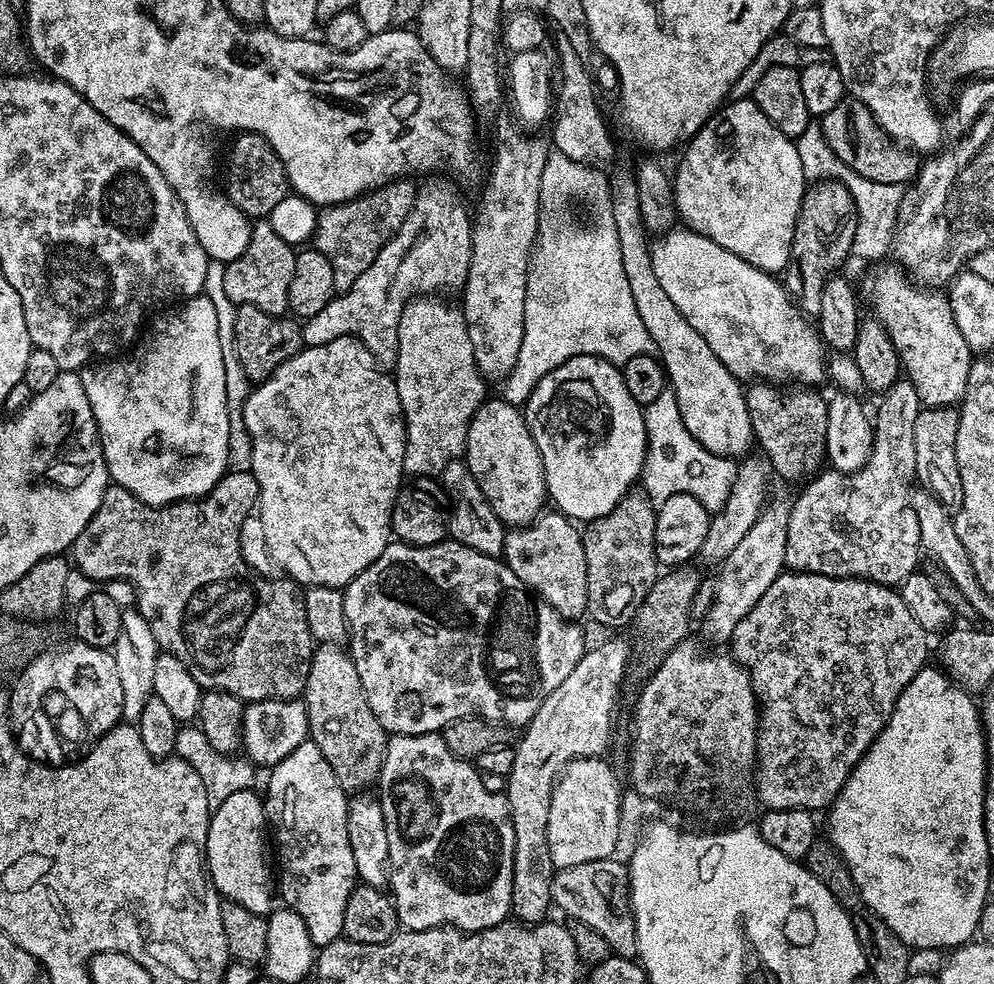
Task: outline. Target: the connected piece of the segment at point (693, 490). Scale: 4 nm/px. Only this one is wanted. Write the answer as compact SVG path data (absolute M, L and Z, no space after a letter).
M666 390L644 408L644 425L648 435L648 453L644 459L642 487L646 495L663 498L674 494L690 494L706 506L709 514L722 512L732 484L736 480L736 464L727 456L707 452L686 430L682 414L678 414L676 395Z

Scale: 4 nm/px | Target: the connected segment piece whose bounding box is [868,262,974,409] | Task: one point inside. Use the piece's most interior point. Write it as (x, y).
(935, 359)

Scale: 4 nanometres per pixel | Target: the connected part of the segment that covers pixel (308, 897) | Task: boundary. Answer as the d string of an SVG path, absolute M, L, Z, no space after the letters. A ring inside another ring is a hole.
M306 739L282 762L271 765L268 776L268 789L263 789L264 813L268 815L268 827L274 837L274 852L280 855L278 864L278 896L285 905L306 922L306 930L310 930L310 938L317 949L325 948L330 942L344 936L344 919L346 918L346 902L358 883L354 850L350 850L350 834L348 833L349 793L340 785L340 780L330 770L330 762L326 762L326 754L313 740Z

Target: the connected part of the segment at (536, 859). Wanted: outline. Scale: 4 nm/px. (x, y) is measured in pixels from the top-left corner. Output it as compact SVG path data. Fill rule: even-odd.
M604 640L587 649L584 657L570 670L570 675L561 682L546 702L538 706L534 718L523 729L524 737L515 745L514 766L506 777L506 795L508 813L514 826L514 874L512 875L512 911L511 915L519 923L539 924L545 919L552 903L552 878L554 869L550 858L550 846L546 838L546 822L550 822L550 798L564 767L572 760L587 756L603 757L604 751L612 744L612 715L616 712L616 703L620 700L620 687L624 684L624 675L628 672L628 659L632 648L624 640Z

